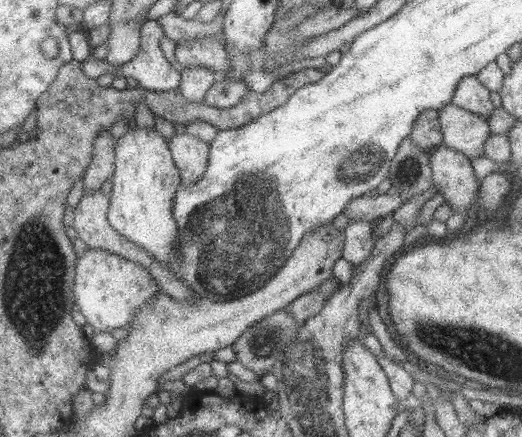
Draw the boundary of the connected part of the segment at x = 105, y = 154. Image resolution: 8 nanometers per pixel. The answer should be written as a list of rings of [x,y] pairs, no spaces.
[[[112,132],[100,133],[94,141],[94,156],[88,165],[85,174],[87,192],[94,192],[102,188],[106,179],[112,179],[116,172],[116,149],[117,142],[112,137]]]

